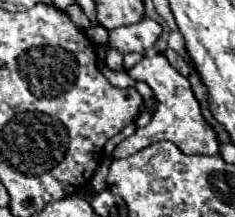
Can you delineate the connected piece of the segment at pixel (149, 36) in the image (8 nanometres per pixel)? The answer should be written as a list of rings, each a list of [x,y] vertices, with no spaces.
[[[144,17],[134,25],[126,25],[110,31],[108,43],[120,53],[130,53],[130,51],[146,53],[160,37],[160,33],[162,33],[162,27],[154,19]]]

